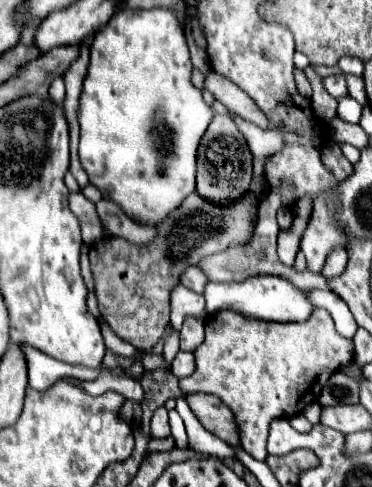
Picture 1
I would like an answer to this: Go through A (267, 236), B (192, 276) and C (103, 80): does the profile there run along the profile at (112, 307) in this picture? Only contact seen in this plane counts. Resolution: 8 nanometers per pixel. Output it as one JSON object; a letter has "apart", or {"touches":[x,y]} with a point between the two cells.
{"A":{"touches":[236,243]},"B":{"touches":[183,270]},"C":{"touches":[174,210]}}

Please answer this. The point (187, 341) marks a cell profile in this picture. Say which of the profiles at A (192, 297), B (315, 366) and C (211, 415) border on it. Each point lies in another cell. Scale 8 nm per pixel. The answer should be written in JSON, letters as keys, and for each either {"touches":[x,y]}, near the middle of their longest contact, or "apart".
{"A":{"touches":[192,317]},"B":{"touches":[204,336]},"C":"apart"}

